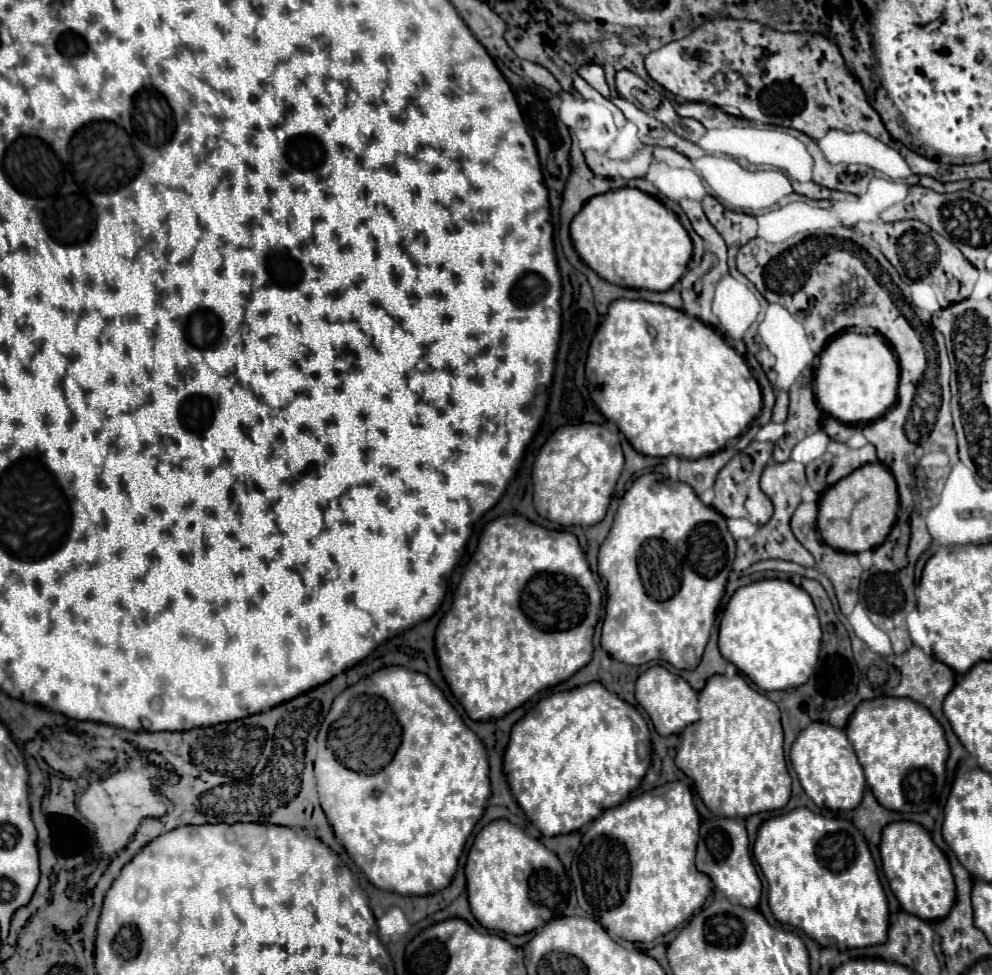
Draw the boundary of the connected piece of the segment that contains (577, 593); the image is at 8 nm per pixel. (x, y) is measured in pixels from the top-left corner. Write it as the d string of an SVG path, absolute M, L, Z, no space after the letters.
M518 514L500 516L484 528L452 608L436 628L434 646L440 670L472 720L504 718L534 694L568 680L592 660L592 636L601 610L600 588L574 534L546 530Z

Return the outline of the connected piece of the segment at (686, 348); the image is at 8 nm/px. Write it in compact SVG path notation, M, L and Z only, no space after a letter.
M618 300L610 304L610 310L604 318L604 322L598 326L590 348L588 348L588 360L586 360L586 380L588 380L588 390L590 390L590 398L596 406L596 410L610 422L614 422L618 426L618 430L626 436L626 440L632 444L632 448L636 452L642 452L644 456L656 456L656 458L664 458L664 456L678 456L678 458L702 458L706 454L716 454L718 450L722 450L726 446L728 440L738 438L740 434L744 434L748 430L748 426L752 424L752 420L760 414L762 408L762 394L760 394L760 386L758 382L752 378L744 358L730 348L724 338L708 324L704 324L698 318L688 316L682 310L674 310L670 306L662 306L662 304L654 304L654 302L646 302L646 300Z

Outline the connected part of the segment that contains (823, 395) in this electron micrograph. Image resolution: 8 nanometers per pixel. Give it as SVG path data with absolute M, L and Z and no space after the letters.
M842 332L828 342L816 370L818 406L842 424L868 424L884 416L898 396L898 360L882 334Z

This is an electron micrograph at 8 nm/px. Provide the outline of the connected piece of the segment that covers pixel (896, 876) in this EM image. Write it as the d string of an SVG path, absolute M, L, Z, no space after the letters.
M914 822L888 824L882 832L880 856L882 856L882 870L890 882L890 888L896 894L900 906L908 914L914 914L928 922L946 918L946 914L954 906L956 886L946 856L934 844L924 826Z

